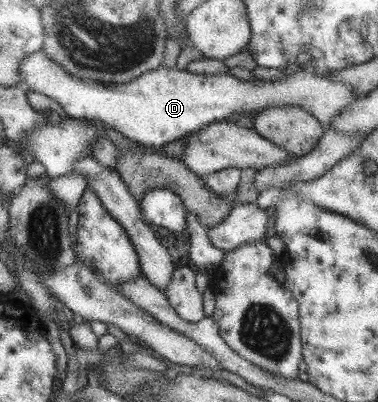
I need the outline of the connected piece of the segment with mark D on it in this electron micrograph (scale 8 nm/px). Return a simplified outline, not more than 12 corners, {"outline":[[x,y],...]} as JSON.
{"outline":[[41,51],[24,91],[146,146],[241,113],[299,106],[323,131],[352,99],[325,73],[240,81],[166,68],[124,84]]}

